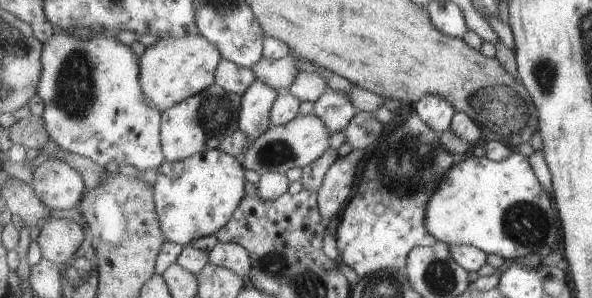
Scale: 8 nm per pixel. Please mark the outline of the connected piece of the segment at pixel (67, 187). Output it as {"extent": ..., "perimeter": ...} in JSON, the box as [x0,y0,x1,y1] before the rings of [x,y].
{"extent":[30,159,87,212],"perimeter":[[[62,159],[40,164],[30,185],[40,200],[55,212],[78,209],[87,193],[82,174]]]}

